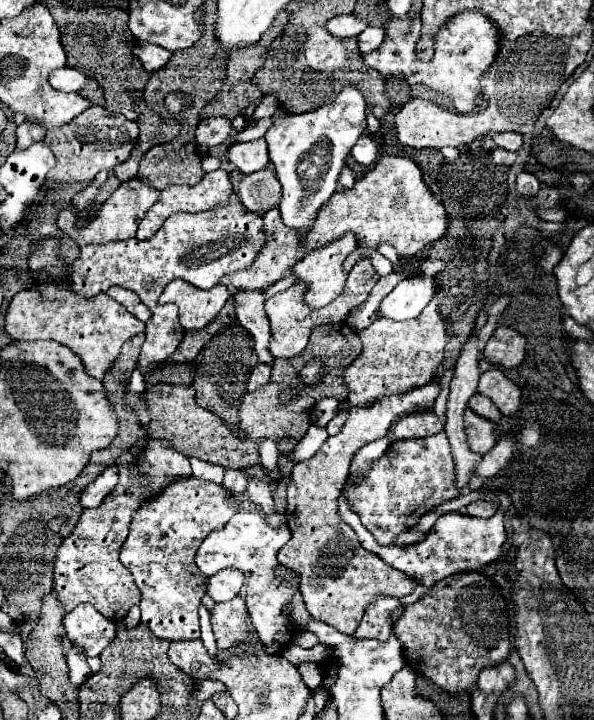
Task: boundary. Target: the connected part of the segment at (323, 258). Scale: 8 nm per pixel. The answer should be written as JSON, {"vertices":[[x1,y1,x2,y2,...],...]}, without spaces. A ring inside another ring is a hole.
{"vertices":[[348,232,336,242,316,248,312,254,306,254,300,262,296,262,292,270,300,276,300,280,310,284,310,290,304,294,304,298,312,308,322,308,342,294,348,276,342,270,342,262,356,246,356,236]]}

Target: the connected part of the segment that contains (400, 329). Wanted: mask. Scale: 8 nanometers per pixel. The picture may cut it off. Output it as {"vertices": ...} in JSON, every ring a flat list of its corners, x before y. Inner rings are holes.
{"vertices":[[434,298,414,320,376,320,366,330,358,332,362,340,362,354,344,374,350,390,350,406,372,406,382,394,402,394,414,386,424,386,434,378,440,362,444,360,444,346,448,340,444,322,438,314,438,304,440,298]]}

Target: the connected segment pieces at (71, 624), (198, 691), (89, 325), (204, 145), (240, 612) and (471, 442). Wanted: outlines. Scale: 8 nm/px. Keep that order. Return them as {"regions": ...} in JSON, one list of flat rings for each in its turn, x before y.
{"regions":[[[90,604,74,608,64,618,70,642,82,646,86,654,100,654,116,638,116,623,104,618]],[[208,679,197,681,194,685,192,694,194,698,203,702,217,692,226,691,226,686,224,686,224,684,222,684,220,681]],[[36,284,30,290,16,294,6,312,6,334,14,340,54,340,74,350,82,360,86,374,102,380,120,348,132,336,144,332,144,322,134,318,124,306,106,294,86,300,76,296,68,284]],[[206,118,200,122,196,130,196,140,198,140,198,150,210,150,212,146,218,146,228,140,232,134,232,122,228,118]],[[240,596,230,602,214,604,210,618,218,650,228,650,252,638,248,630,248,610]],[[466,408,464,426,465,432,468,434,468,446,473,452,484,456,488,450,492,450,492,446,496,444,496,438,498,438,494,422,484,420]]]}

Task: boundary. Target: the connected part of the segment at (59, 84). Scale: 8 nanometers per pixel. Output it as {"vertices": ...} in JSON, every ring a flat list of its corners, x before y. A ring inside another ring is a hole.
{"vertices":[[64,66,60,70,54,70,50,74,48,82,50,82,52,88,56,88,60,92,80,92,82,86,86,84,86,76,76,68]]}

